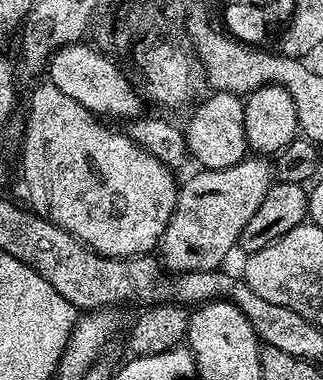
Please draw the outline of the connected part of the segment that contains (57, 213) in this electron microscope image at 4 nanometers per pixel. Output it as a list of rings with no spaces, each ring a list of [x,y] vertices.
[[[51,83],[40,85],[32,93],[32,98],[28,101],[28,126],[24,129],[24,185],[28,188],[28,201],[33,213],[46,218],[50,223],[62,227],[66,231],[103,257],[142,257],[151,254],[159,246],[160,237],[166,231],[170,223],[170,215],[174,215],[176,206],[176,194],[178,192],[178,181],[172,178],[173,170],[164,165],[150,151],[146,151],[138,143],[134,143],[128,138],[127,132],[115,133],[112,129],[107,129],[103,120],[97,119],[86,107],[82,107],[74,99],[62,95],[58,87]]]

